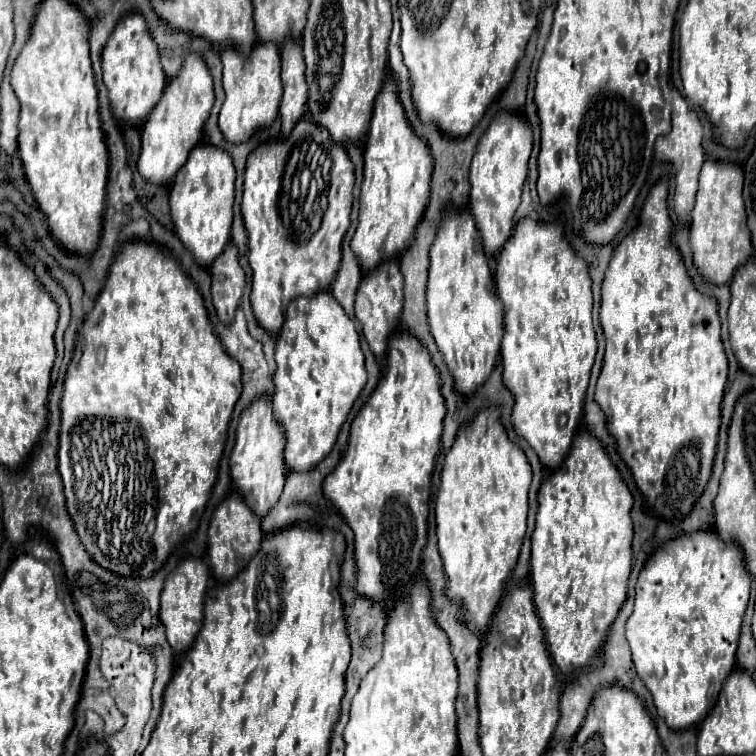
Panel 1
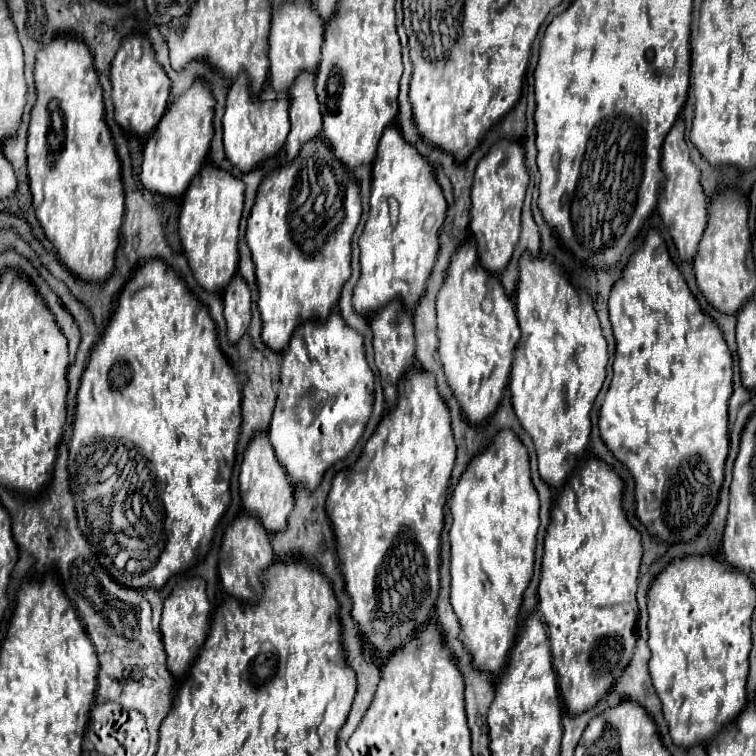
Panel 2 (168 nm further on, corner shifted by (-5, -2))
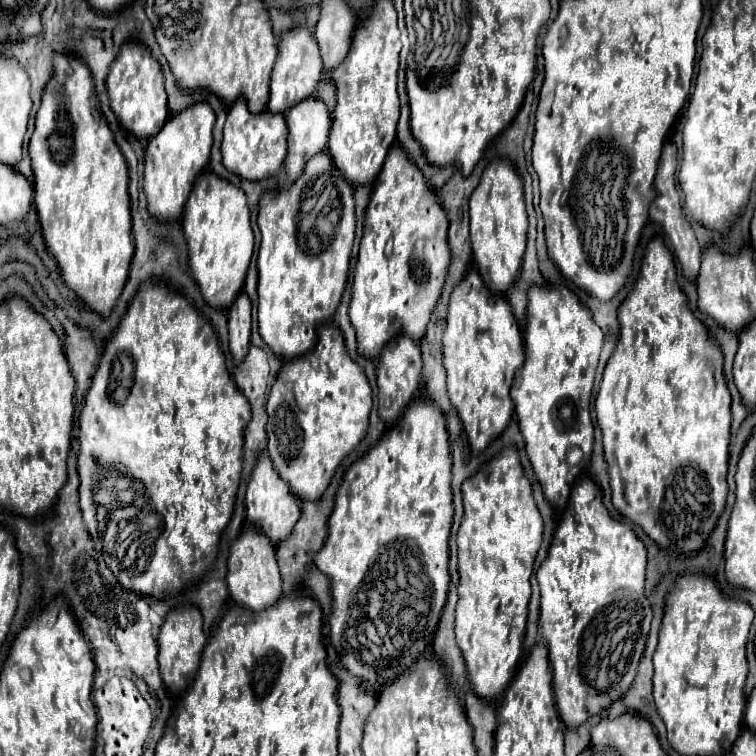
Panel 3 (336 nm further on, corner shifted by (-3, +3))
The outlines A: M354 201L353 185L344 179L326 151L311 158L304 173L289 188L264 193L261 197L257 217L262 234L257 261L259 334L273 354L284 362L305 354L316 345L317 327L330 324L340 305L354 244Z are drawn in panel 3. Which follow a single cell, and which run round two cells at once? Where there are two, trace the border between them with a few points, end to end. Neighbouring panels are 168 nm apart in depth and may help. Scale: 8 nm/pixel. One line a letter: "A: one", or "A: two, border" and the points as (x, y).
A: one

